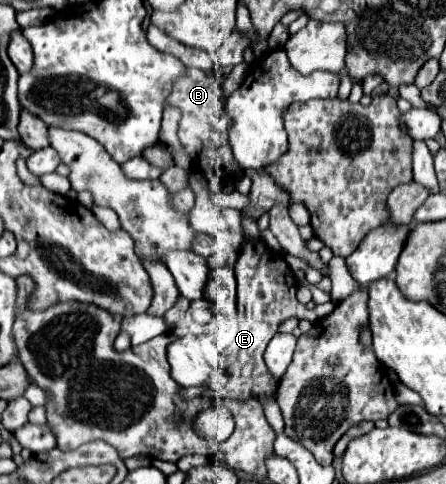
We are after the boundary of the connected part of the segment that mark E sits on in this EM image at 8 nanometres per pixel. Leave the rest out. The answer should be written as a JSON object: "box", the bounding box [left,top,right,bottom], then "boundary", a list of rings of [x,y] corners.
{"box":[190,239,335,405],"boundary":[[[247,239],[243,243],[243,251],[235,265],[235,277],[237,277],[237,315],[234,319],[221,315],[215,304],[205,298],[192,301],[190,304],[194,306],[194,320],[197,320],[197,343],[201,341],[202,345],[202,339],[205,339],[203,341],[204,343],[206,341],[206,355],[210,356],[208,363],[212,367],[205,387],[225,389],[223,397],[235,399],[239,403],[245,403],[247,399],[257,399],[263,405],[265,403],[261,401],[263,397],[277,399],[281,383],[281,379],[271,375],[263,359],[263,353],[273,335],[277,333],[279,325],[289,317],[307,319],[311,322],[319,321],[335,309],[335,304],[330,301],[317,305],[312,310],[303,307],[295,297],[299,283],[295,281],[293,271],[289,269],[285,259],[271,253],[269,247],[259,239]]]}

